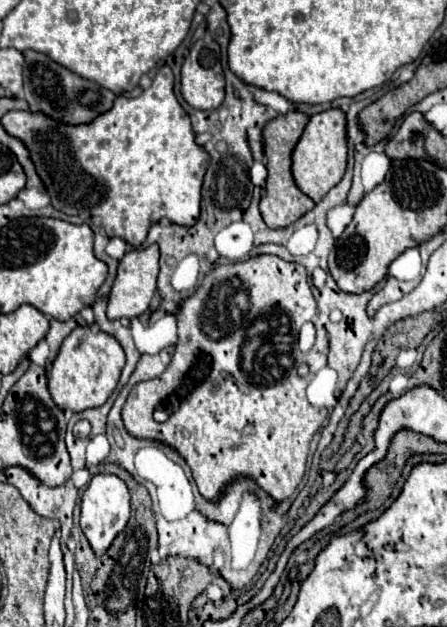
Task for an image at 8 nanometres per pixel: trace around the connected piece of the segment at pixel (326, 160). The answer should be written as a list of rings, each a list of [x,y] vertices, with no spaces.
[[[330,109],[310,117],[294,153],[292,153],[292,173],[294,181],[302,193],[306,193],[316,203],[344,177],[348,165],[348,141],[346,141],[346,113],[342,109]]]

